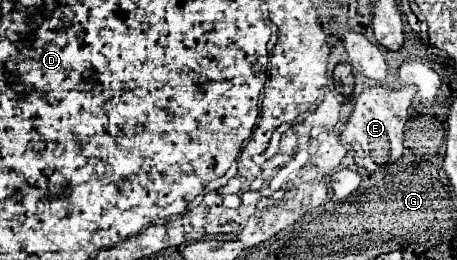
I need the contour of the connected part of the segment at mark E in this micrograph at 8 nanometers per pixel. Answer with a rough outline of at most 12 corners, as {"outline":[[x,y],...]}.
{"outline":[[414,87],[354,97],[340,137],[374,175],[402,157]]}

